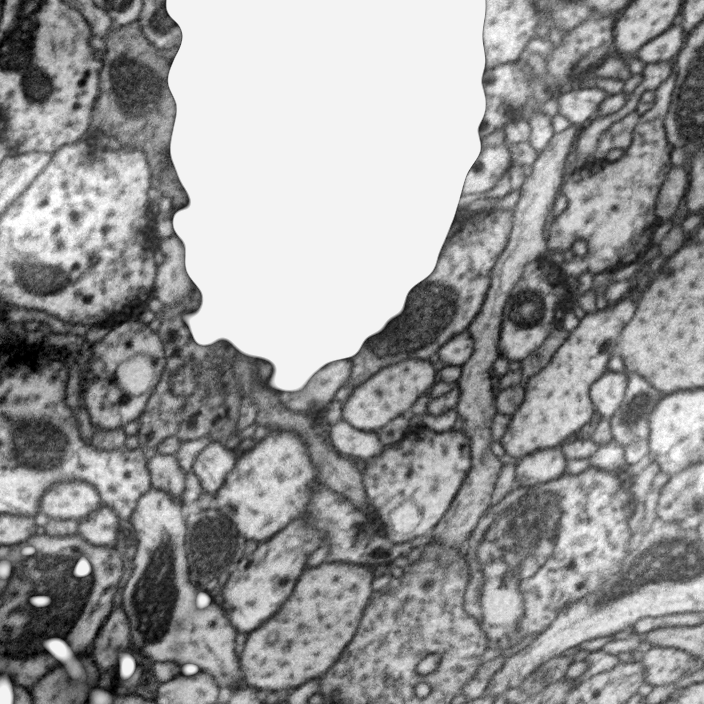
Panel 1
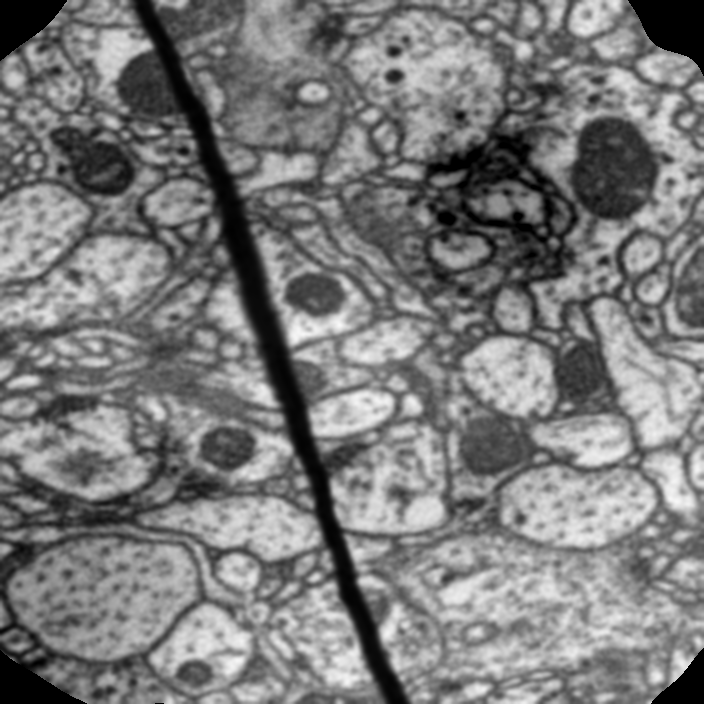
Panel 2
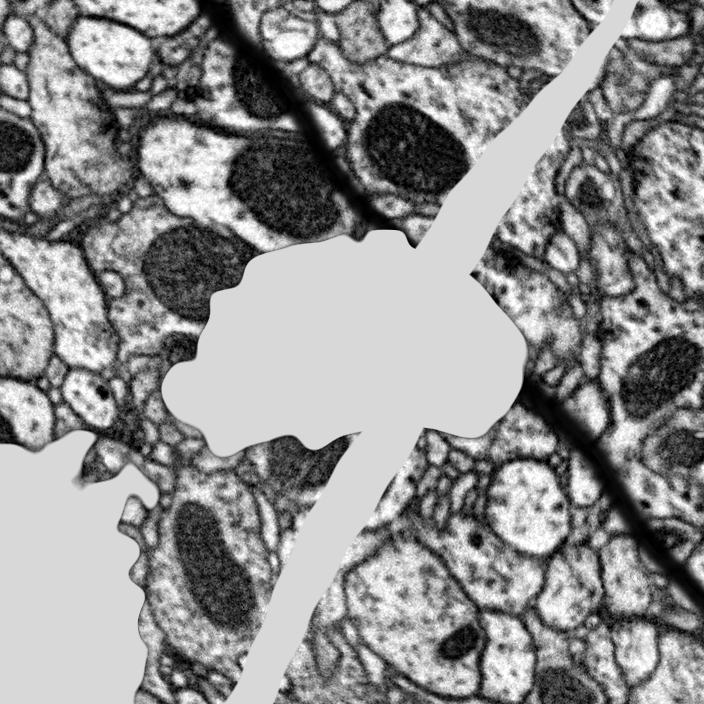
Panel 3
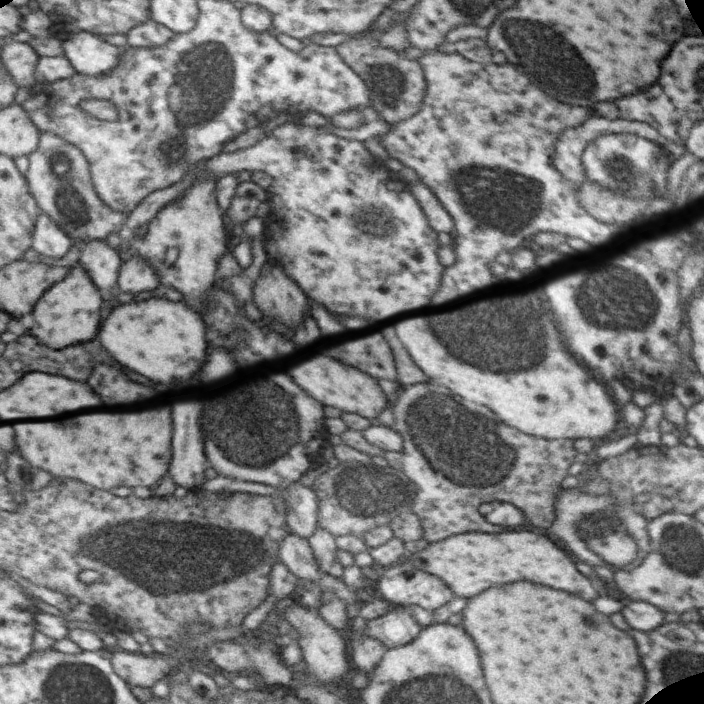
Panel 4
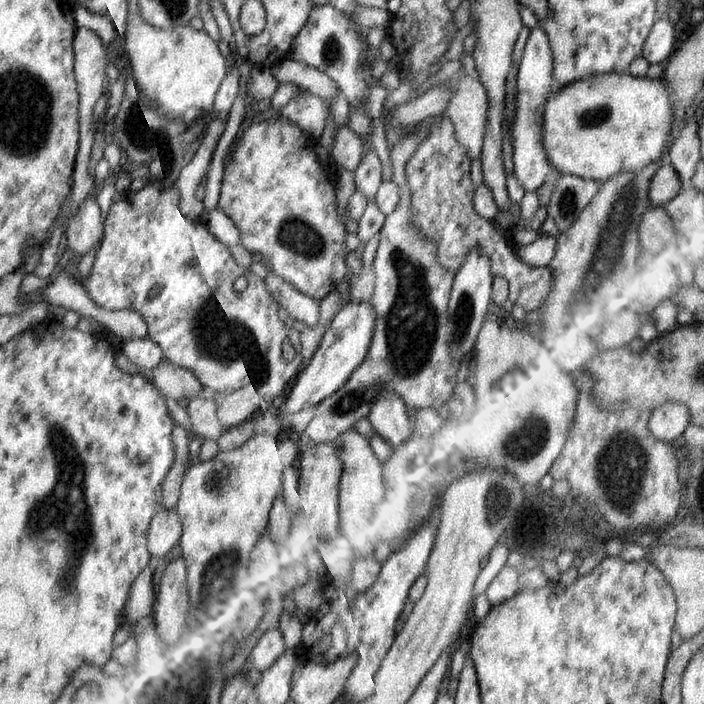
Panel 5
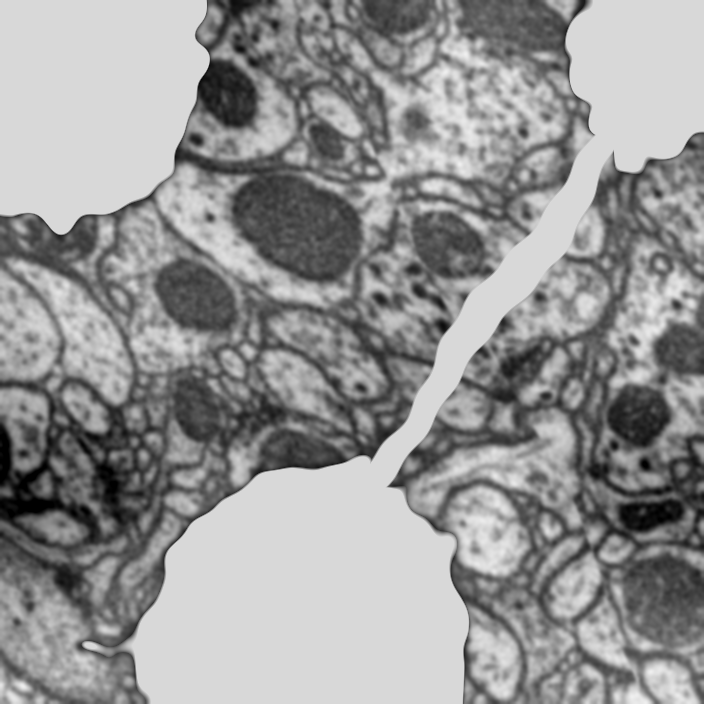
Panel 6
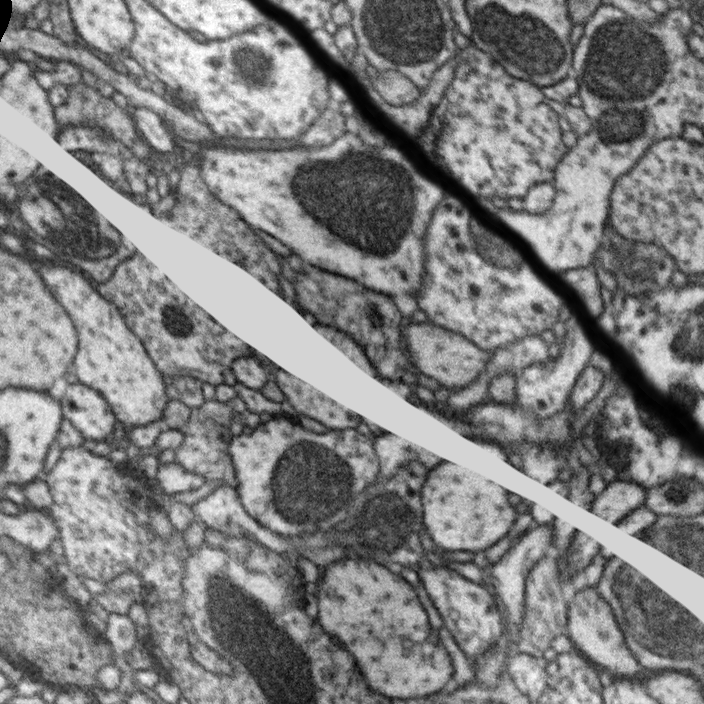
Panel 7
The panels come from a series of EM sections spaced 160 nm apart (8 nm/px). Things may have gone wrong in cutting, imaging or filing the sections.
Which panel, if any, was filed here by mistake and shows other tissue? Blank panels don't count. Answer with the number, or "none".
5

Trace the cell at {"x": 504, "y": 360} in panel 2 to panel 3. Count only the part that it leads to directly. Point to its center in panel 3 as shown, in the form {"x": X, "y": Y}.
{"x": 524, "y": 503}

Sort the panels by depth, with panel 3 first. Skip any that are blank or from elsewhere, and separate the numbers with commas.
3, 4, 6, 7, 2, 1

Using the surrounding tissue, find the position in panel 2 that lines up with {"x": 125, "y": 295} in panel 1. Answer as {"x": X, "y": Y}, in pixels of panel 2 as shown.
{"x": 445, "y": 149}

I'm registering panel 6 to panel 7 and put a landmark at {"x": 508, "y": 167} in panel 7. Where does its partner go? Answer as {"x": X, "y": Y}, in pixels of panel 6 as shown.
{"x": 496, "y": 142}

